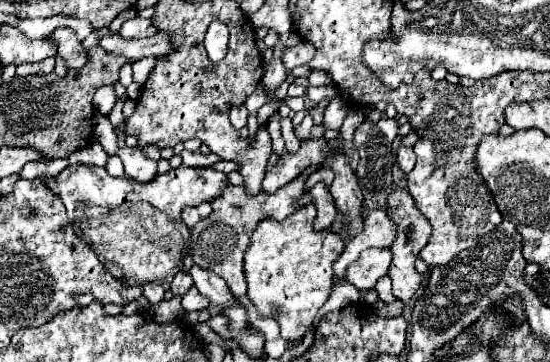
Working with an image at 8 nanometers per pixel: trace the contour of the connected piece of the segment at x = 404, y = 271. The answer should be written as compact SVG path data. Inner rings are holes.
M397 188L397 190L391 192L389 202L387 202L387 212L389 212L391 218L395 218L395 222L399 226L397 242L391 246L393 262L391 262L391 268L389 268L389 278L393 280L393 294L395 294L395 298L407 304L407 302L411 302L411 298L415 296L415 292L421 286L421 274L415 270L413 262L417 260L417 256L423 250L423 246L429 242L431 226L429 226L429 220L417 210L417 206L413 206L413 198L409 198L405 188Z

